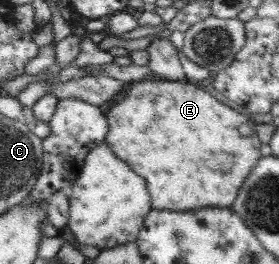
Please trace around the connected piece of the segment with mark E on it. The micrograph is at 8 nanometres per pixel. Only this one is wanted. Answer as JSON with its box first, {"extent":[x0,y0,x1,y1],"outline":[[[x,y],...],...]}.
{"extent":[105,77,262,211],"outline":[[[155,77],[131,82],[105,116],[109,128],[106,144],[112,148],[116,158],[126,162],[144,178],[153,209],[189,211],[204,206],[230,207],[238,188],[262,156],[262,140],[258,138],[255,123],[250,117],[239,114],[232,104],[226,106],[188,80],[171,81]]]}

